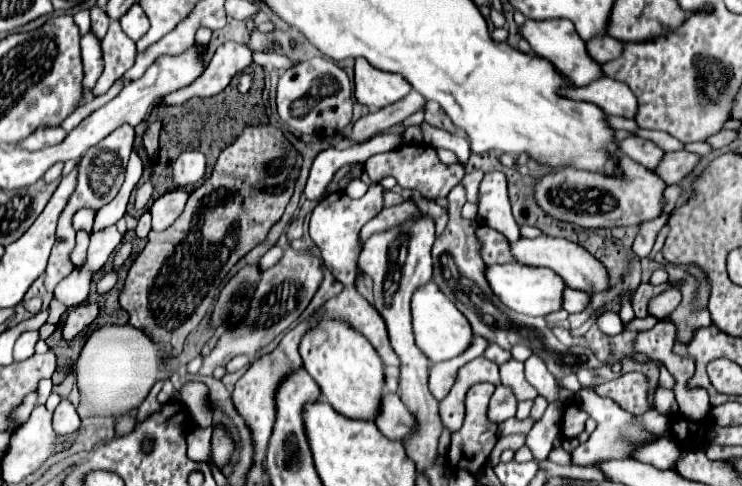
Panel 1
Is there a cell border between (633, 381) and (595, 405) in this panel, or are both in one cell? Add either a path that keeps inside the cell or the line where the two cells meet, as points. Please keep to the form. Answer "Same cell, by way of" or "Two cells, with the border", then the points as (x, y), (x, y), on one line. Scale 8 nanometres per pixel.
Two cells, with the border (592, 388), (599, 396), (611, 398), (611, 400), (620, 404), (621, 408), (624, 408), (627, 412), (640, 415)

